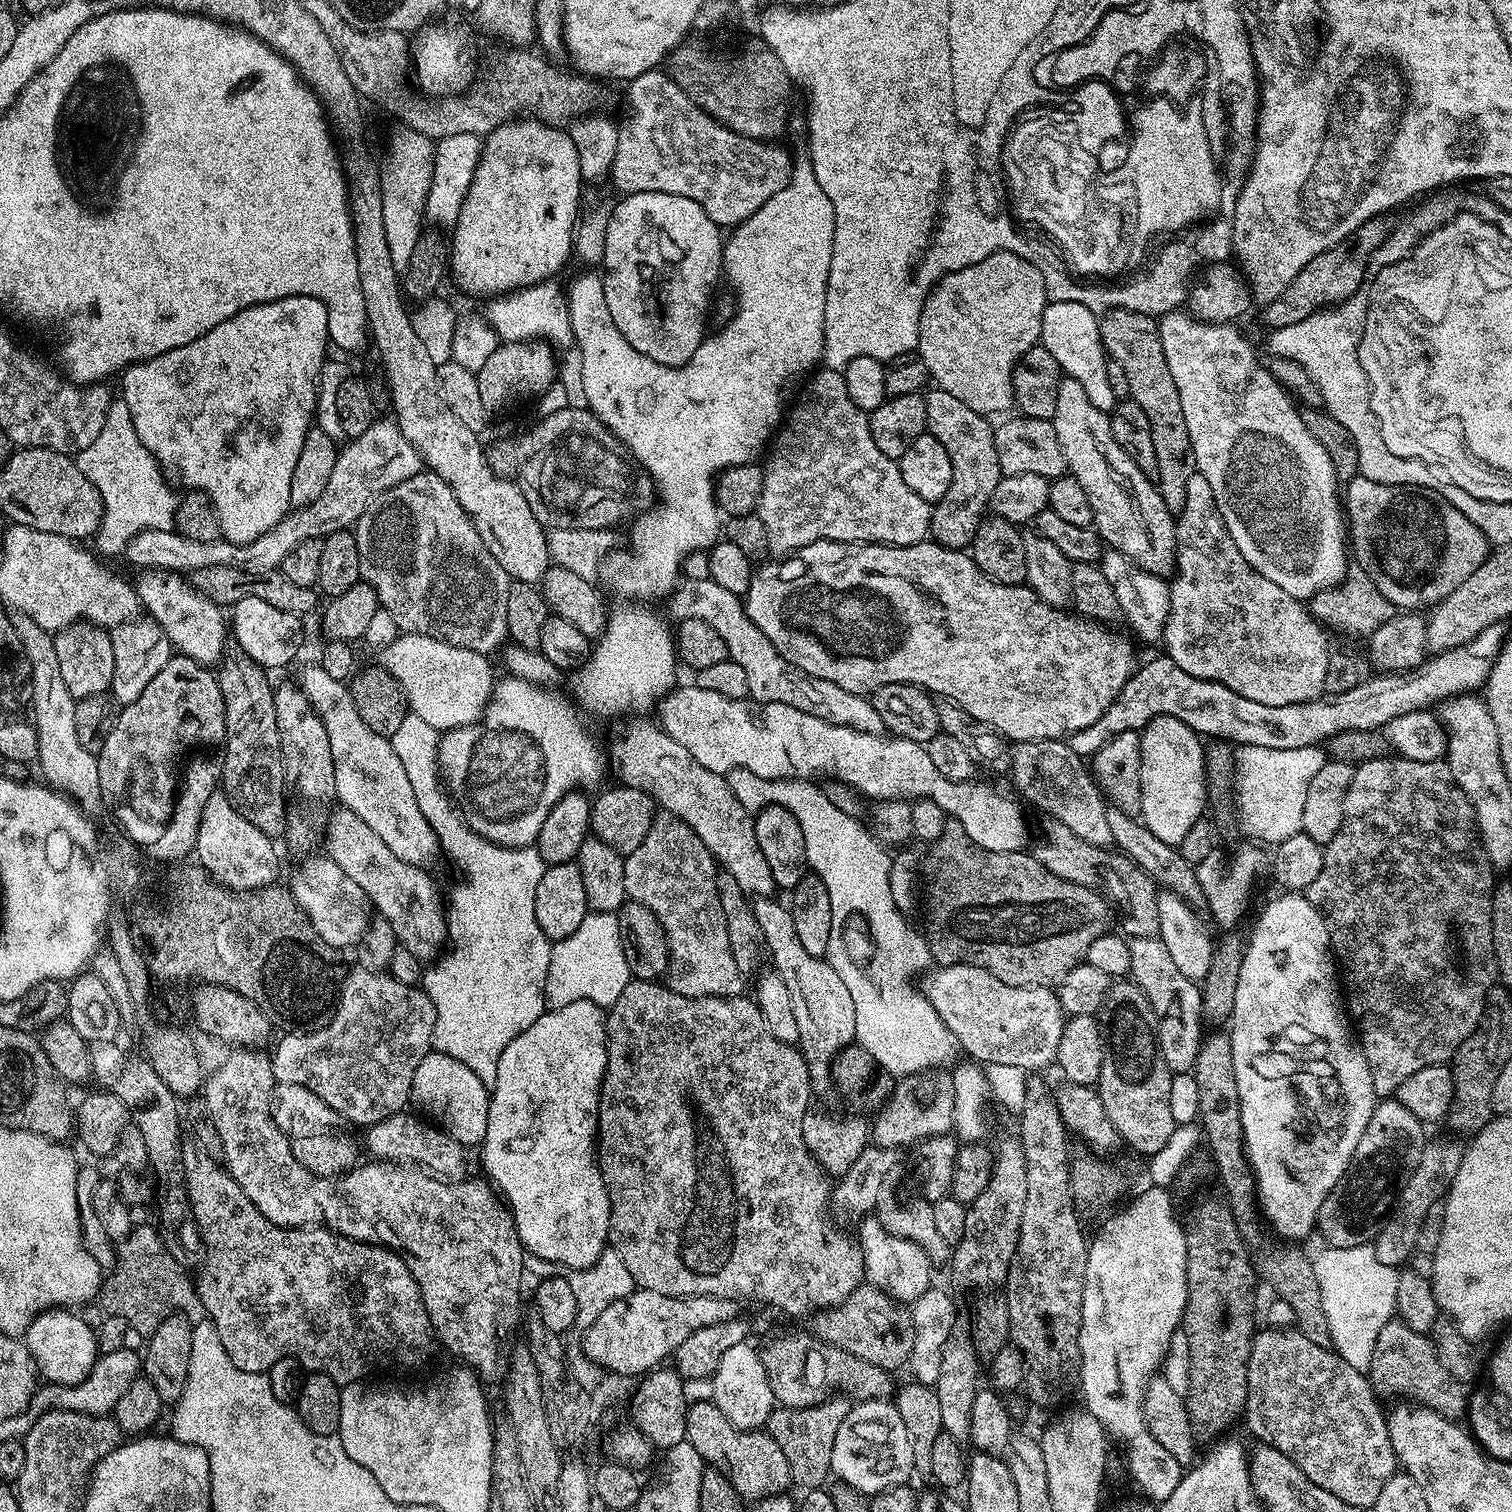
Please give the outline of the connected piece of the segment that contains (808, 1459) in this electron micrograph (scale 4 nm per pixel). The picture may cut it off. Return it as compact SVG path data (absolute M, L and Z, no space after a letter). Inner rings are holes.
M839 1394L809 1408L773 1407L766 1431L774 1438L774 1442L778 1442L782 1454L786 1454L786 1462L790 1462L793 1485L801 1484L801 1489L816 1490L829 1479L834 1438L838 1434L838 1426L842 1426L846 1414L852 1407L853 1401Z

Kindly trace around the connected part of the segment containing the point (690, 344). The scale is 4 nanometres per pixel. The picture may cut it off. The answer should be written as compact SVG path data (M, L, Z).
M661 192L629 193L608 217L606 246L602 261L602 279L606 304L622 338L646 358L667 368L678 368L692 357L704 341L708 307L712 291L722 280L724 245L721 225L712 221L710 214L698 202L678 194Z

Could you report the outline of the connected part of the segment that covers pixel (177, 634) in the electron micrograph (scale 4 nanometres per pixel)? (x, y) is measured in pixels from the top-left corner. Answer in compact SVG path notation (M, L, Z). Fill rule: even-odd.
M147 569L140 576L134 584L136 596L149 617L160 625L173 644L173 649L205 666L219 663L226 650L224 638L226 640L228 636L226 618L221 614L221 607L193 588L179 573Z

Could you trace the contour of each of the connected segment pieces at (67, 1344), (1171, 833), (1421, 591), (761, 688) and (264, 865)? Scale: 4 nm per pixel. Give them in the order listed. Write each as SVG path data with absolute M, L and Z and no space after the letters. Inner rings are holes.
M63 1307L50 1308L42 1315L36 1316L26 1333L28 1353L36 1362L39 1375L45 1381L54 1384L77 1384L82 1382L90 1374L90 1370L96 1365L98 1359L97 1333L93 1325L90 1326L80 1316L75 1316L75 1311L65 1310Z
M1169 716L1154 719L1140 732L1140 786L1142 788L1142 806L1139 815L1154 838L1178 846L1186 838L1186 830L1194 826L1205 815L1204 803L1209 803L1208 778L1204 771L1205 745L1201 737L1186 722L1178 722Z
M1357 474L1353 480L1347 481L1343 489L1342 507L1346 513L1346 528L1350 533L1355 563L1362 565L1366 574L1370 574L1374 586L1378 586L1378 590L1382 590L1382 594L1386 594L1386 598L1390 598L1390 602L1400 610L1428 610L1440 604L1482 566L1490 552L1484 532L1474 526L1462 510L1450 506L1443 498L1406 488L1402 484L1370 482Z
M684 580L667 597L668 612L676 622L701 620L710 625L726 642L728 659L738 662L742 670L746 670L746 678L750 682L749 697L760 704L785 704L794 706L794 710L802 710L811 716L828 720L832 724L841 724L847 728L855 728L857 732L885 731L882 718L878 718L878 710L874 710L871 699L850 694L850 690L842 690L842 686L834 686L834 682L814 680L811 676L800 672L786 662L778 654L778 650L750 622L744 612L744 601L741 597L730 594L723 586L713 580Z
M223 790L210 794L202 810L200 829L196 835L194 856L216 883L235 893L250 893L266 888L276 880L276 845L271 836L262 834L258 826L250 826L229 802Z

